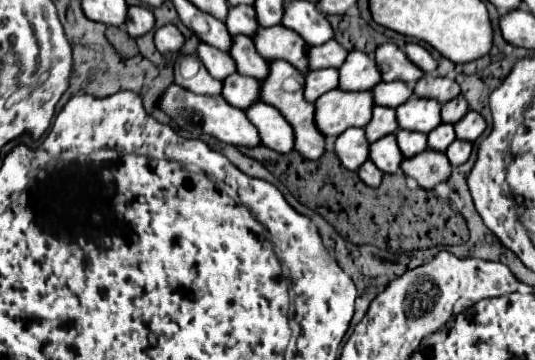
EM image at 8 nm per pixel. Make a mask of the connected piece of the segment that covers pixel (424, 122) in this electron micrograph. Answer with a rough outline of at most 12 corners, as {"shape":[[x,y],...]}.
{"shape":[[411,95],[397,107],[399,129],[429,133],[441,103]]}

